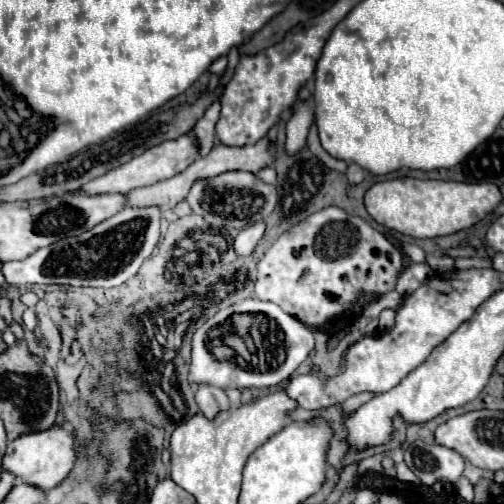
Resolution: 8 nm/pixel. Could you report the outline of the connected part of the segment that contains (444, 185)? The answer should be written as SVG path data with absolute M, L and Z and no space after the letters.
M395 178L373 184L365 192L365 208L369 216L391 230L407 234L411 238L437 238L471 228L483 220L501 202L501 192L491 182L465 184L443 180L417 180Z

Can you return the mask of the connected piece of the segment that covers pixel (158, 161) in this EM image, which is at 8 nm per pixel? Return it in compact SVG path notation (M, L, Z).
M191 132L191 134L185 134L185 136L177 138L177 140L167 140L165 144L159 144L157 148L149 148L149 152L143 152L141 156L135 156L127 164L109 170L105 176L99 176L97 180L91 180L81 190L87 192L87 194L105 194L105 192L127 194L127 192L131 192L135 188L149 186L149 184L155 184L159 180L167 180L167 178L177 176L191 162L195 162L197 156L199 156L199 144L197 144L197 136Z

